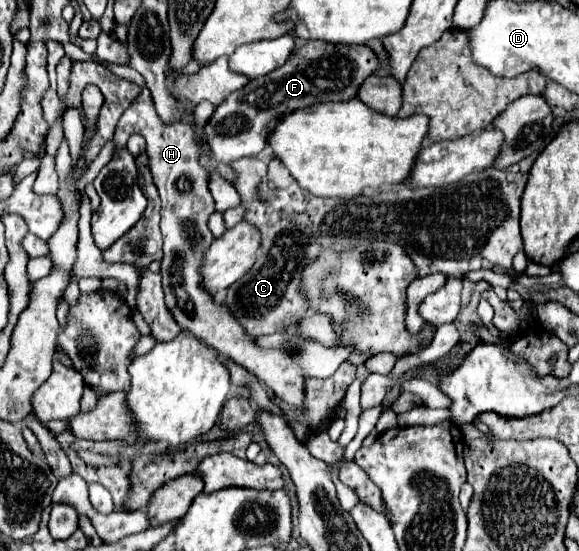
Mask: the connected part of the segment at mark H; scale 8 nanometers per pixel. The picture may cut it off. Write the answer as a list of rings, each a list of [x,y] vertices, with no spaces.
[[[146,88],[132,102],[132,106],[122,114],[116,134],[114,134],[114,152],[126,148],[130,134],[140,134],[146,140],[146,154],[150,160],[150,170],[154,184],[162,198],[162,236],[164,236],[164,258],[162,258],[162,286],[166,294],[166,304],[172,310],[176,322],[190,330],[204,344],[226,354],[236,364],[244,366],[248,372],[254,372],[256,378],[266,384],[268,390],[274,390],[286,404],[300,406],[304,400],[304,376],[328,378],[338,366],[348,360],[352,346],[344,344],[338,348],[324,348],[320,342],[304,342],[300,352],[290,354],[288,348],[266,350],[252,342],[254,338],[246,334],[240,322],[234,318],[228,306],[216,304],[208,292],[200,288],[200,264],[204,252],[210,248],[214,236],[208,230],[208,218],[214,212],[214,198],[208,190],[208,172],[200,166],[200,154],[210,152],[208,146],[196,144],[196,134],[192,122],[166,124],[156,114],[152,96]]]

